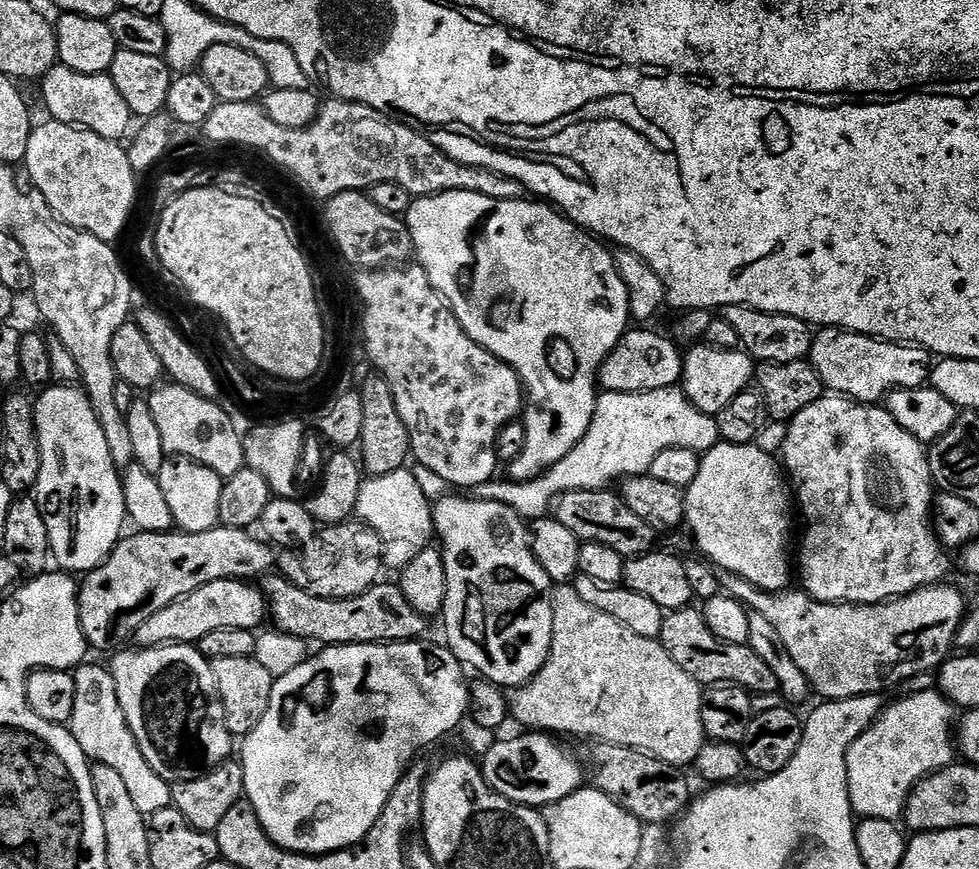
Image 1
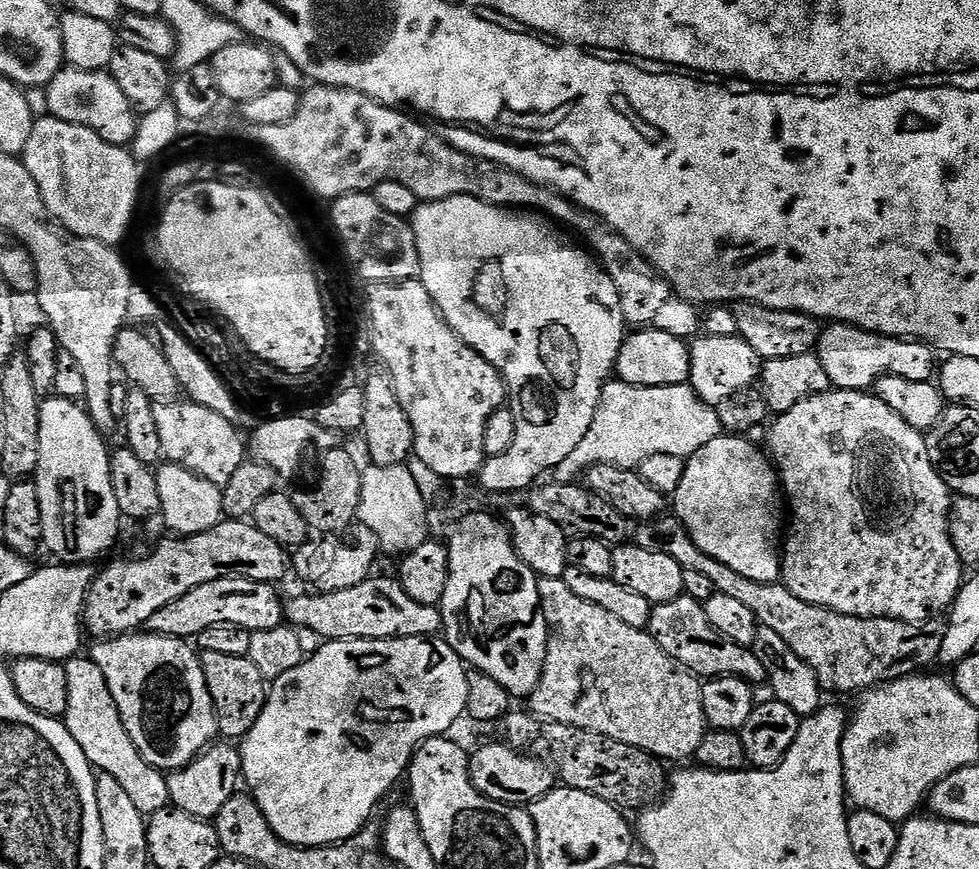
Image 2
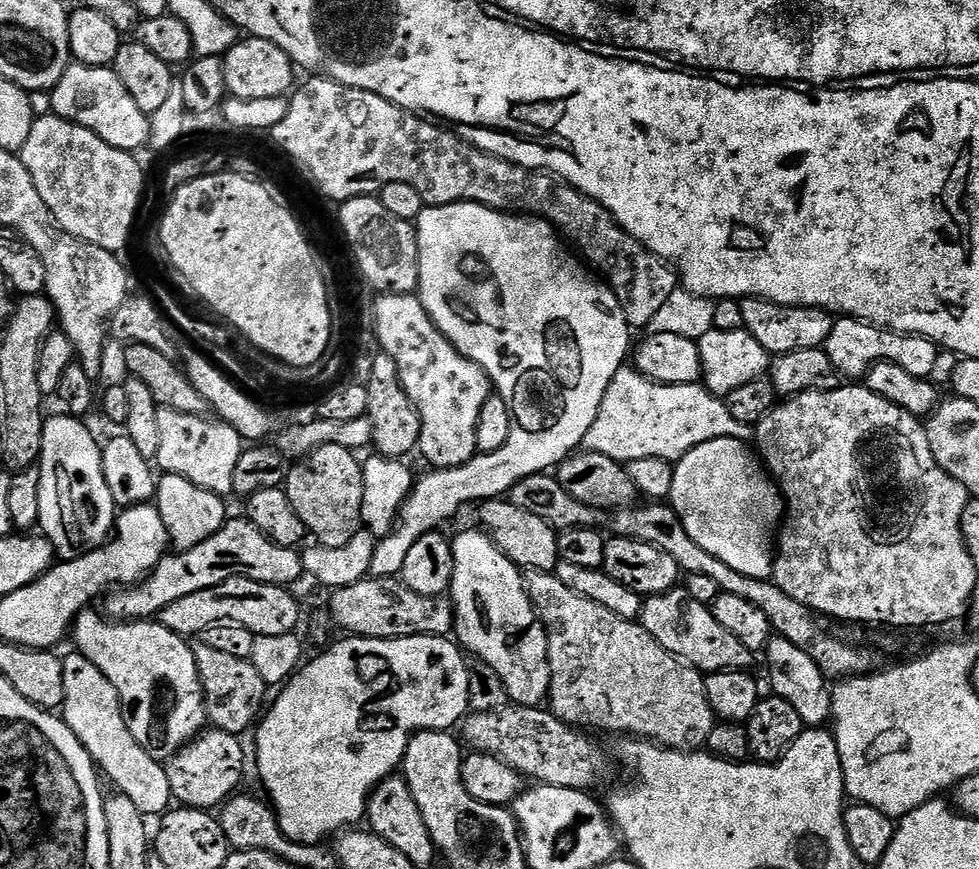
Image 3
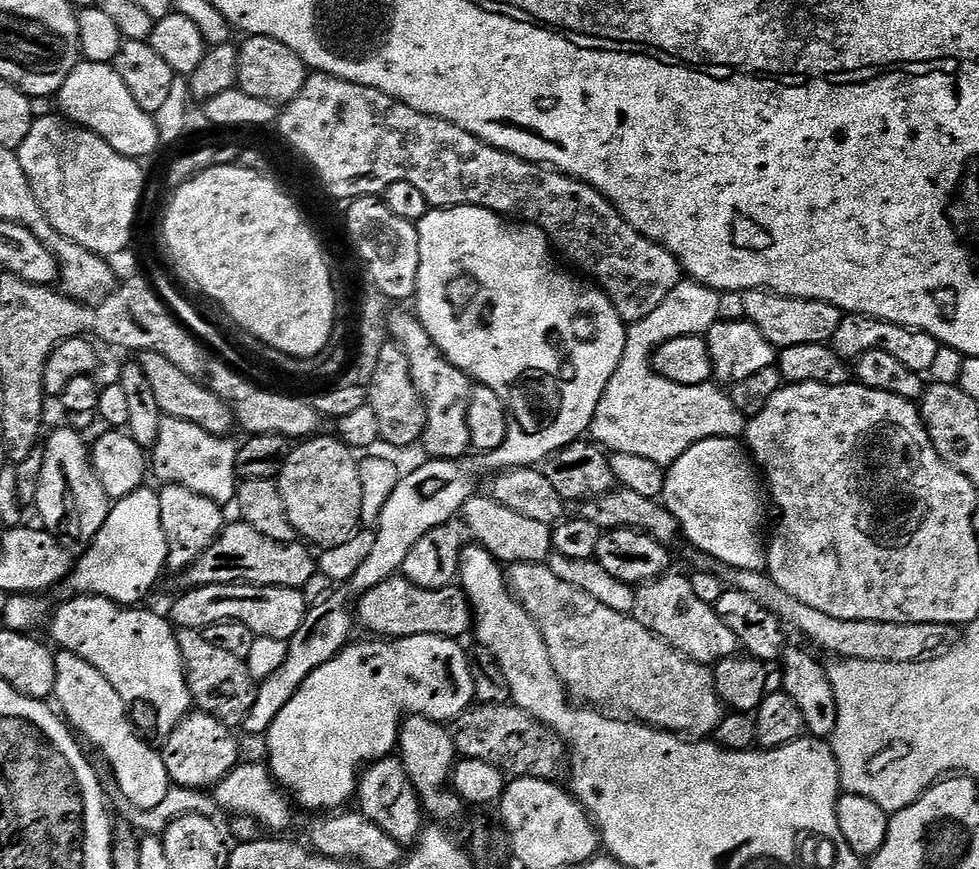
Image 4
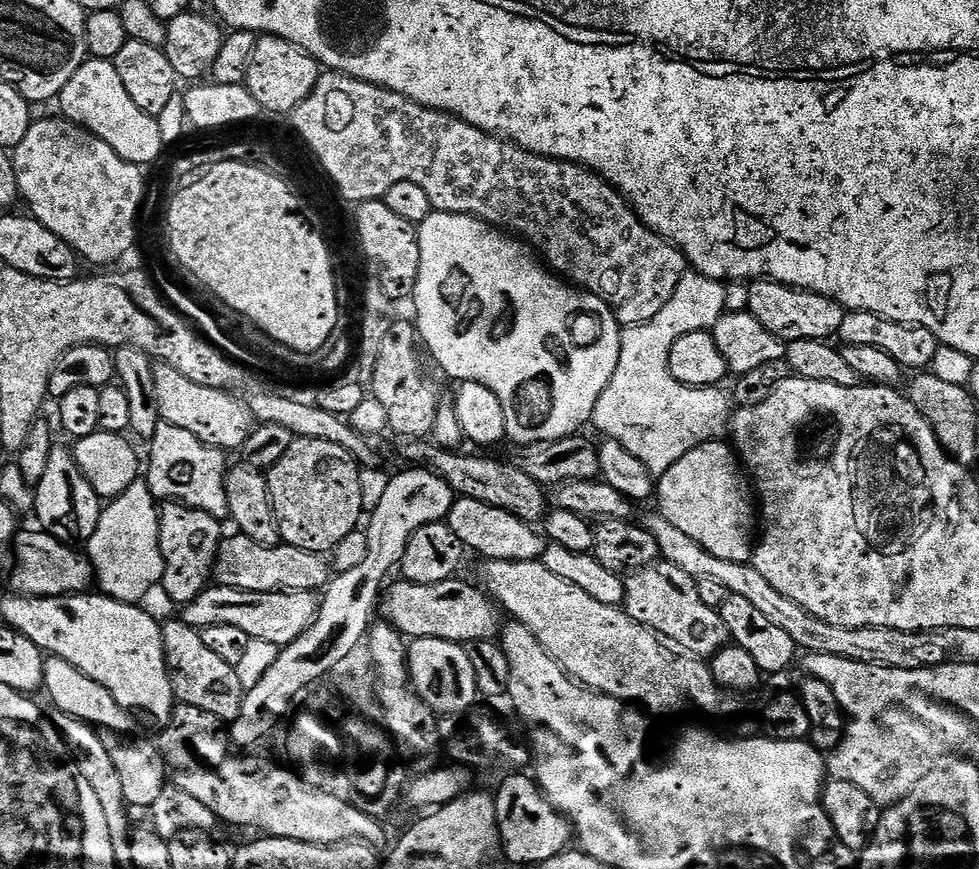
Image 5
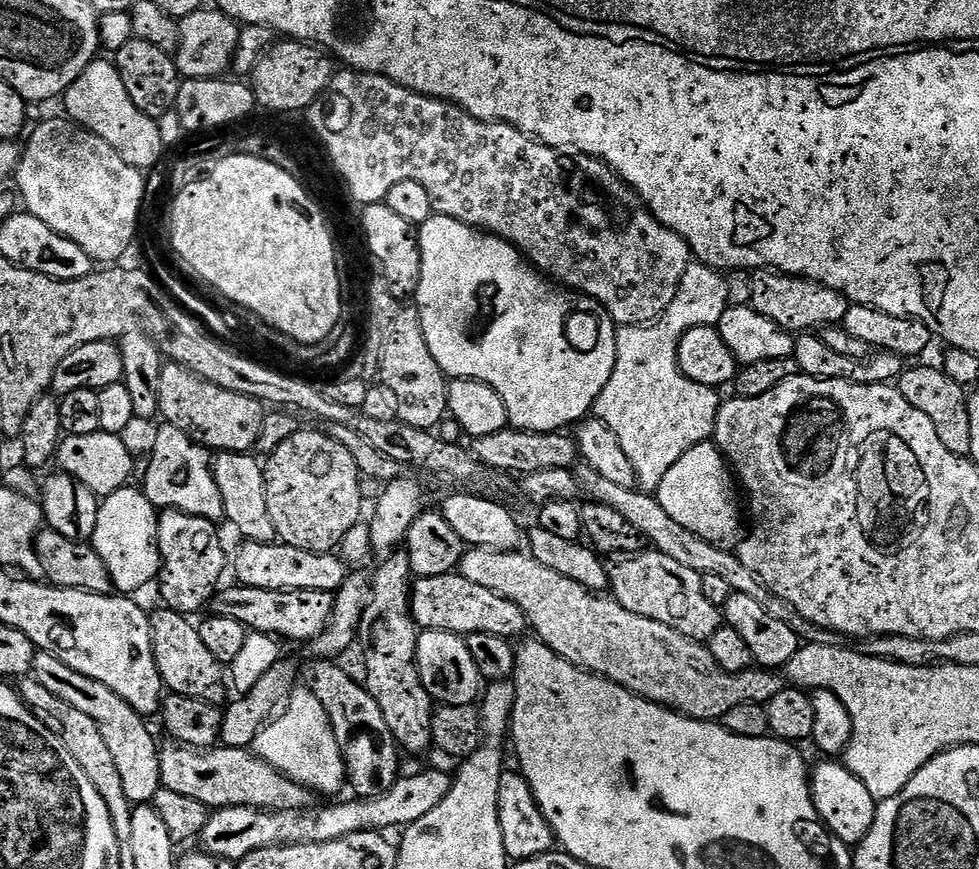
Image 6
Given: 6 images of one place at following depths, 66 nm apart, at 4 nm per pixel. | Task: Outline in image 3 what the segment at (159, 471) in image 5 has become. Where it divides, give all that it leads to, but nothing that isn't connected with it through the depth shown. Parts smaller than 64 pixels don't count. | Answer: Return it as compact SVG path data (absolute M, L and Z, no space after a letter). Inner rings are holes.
M158 407L159 445L154 464L161 473L178 474L178 478L186 478L194 486L202 486L202 490L228 498L234 486L234 466L238 466L246 441L234 426L216 418L208 419L207 415L182 414L173 408Z

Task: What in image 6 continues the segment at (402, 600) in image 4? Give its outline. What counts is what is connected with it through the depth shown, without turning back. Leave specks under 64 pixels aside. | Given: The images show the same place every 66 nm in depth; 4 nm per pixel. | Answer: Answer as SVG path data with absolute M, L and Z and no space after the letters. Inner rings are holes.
M459 571L419 577L412 585L410 607L417 629L429 632L449 632L461 638L470 634L494 634L494 638L515 641L516 636L529 631L526 614L521 608L514 606L510 598L502 598L502 594L494 594L494 590L485 590L482 586L477 586L475 582L469 582L467 578L460 576Z

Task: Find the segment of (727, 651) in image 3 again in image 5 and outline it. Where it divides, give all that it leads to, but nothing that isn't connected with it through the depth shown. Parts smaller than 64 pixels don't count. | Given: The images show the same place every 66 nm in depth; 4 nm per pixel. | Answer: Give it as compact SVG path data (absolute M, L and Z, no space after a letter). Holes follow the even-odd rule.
M663 558L624 576L622 607L634 622L642 622L642 626L650 626L658 634L666 634L666 638L674 638L678 646L686 646L686 650L695 656L710 658L730 640L726 622L722 622L719 611L706 606L698 595L696 580L686 574L686 570Z

